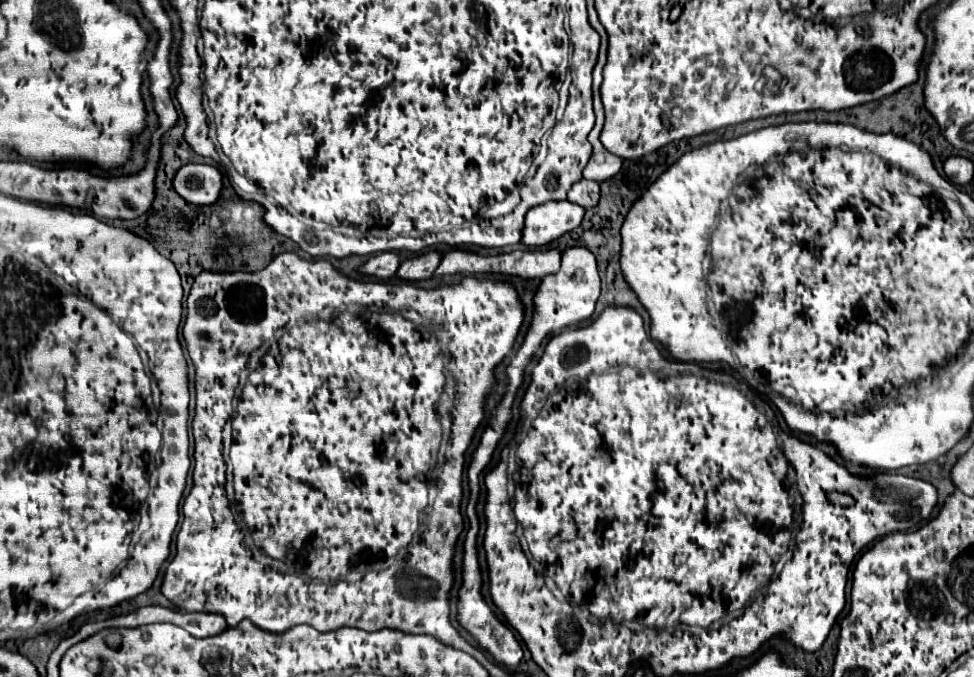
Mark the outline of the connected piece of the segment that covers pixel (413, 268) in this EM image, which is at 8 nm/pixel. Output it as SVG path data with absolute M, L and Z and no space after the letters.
M427 251L423 255L407 257L403 259L395 275L403 281L425 281L433 275L435 267L439 265L439 259L441 259L439 251Z

